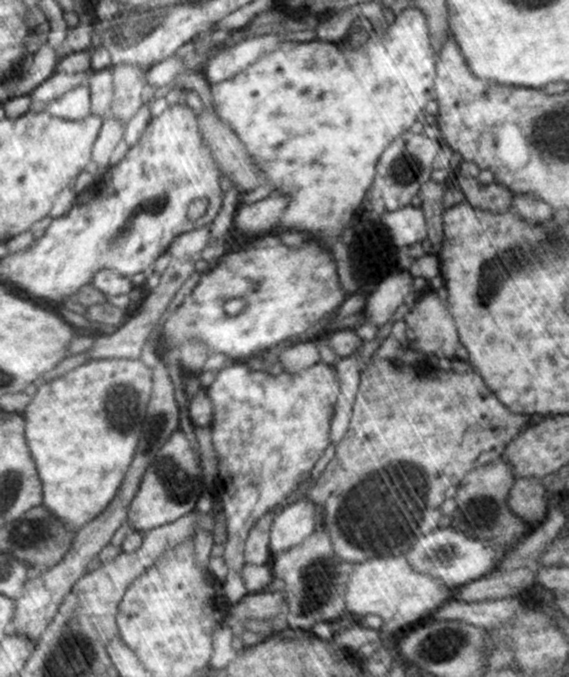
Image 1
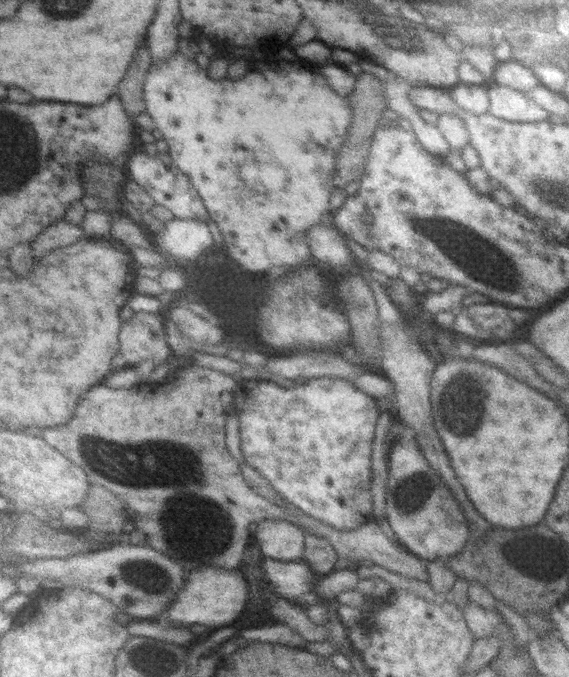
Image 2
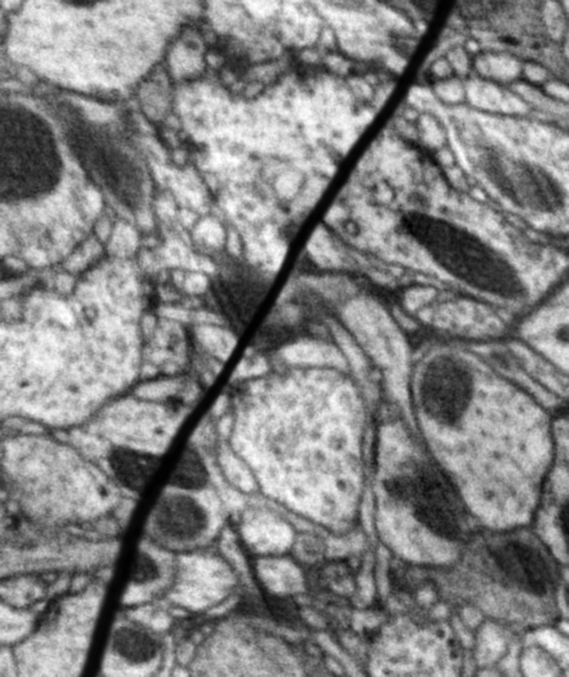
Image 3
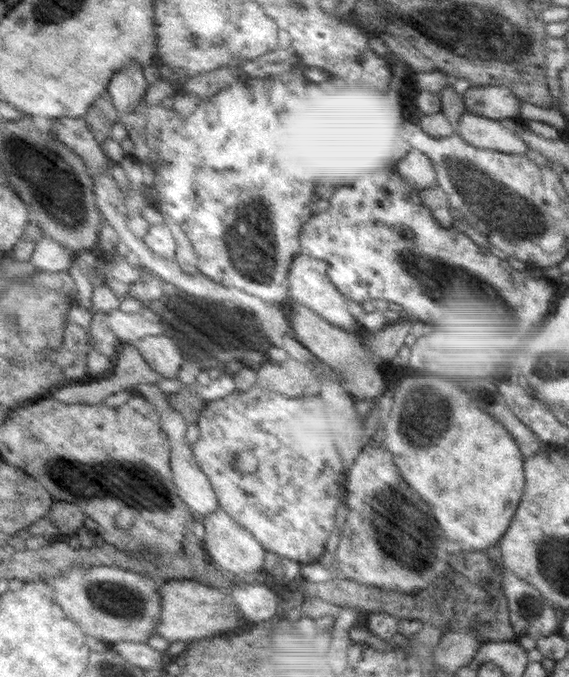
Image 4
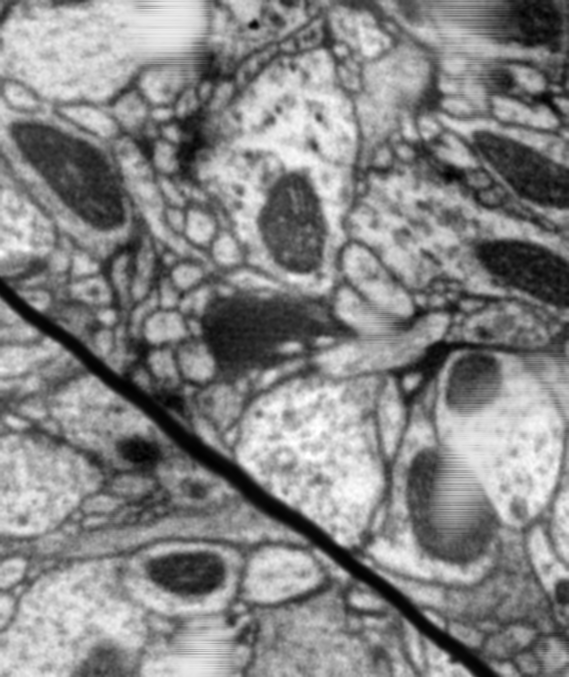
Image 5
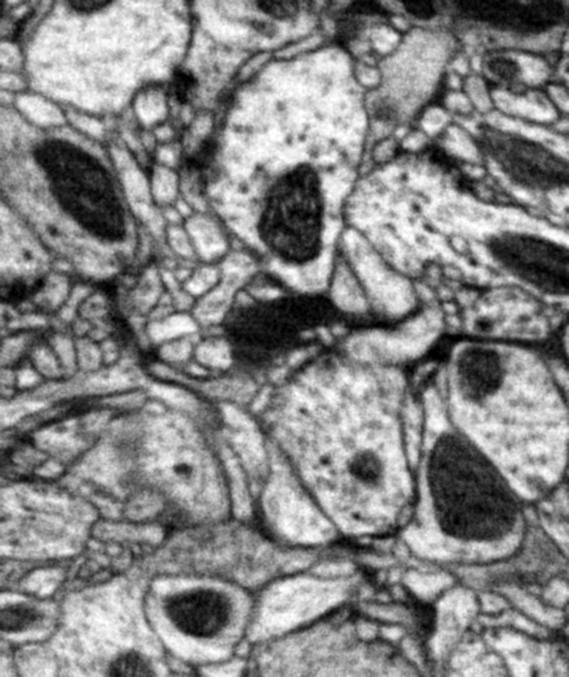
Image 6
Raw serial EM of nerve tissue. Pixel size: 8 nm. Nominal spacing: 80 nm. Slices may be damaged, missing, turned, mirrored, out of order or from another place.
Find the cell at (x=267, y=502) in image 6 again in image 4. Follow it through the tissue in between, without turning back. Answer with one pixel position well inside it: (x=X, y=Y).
(x=236, y=550)

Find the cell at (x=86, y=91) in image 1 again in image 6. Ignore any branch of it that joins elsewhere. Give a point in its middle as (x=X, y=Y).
(x=535, y=107)

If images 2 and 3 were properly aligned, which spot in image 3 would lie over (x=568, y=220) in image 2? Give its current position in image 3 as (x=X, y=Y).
(x=545, y=218)

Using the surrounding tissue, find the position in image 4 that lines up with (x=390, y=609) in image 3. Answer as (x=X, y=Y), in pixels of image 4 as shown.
(x=350, y=625)

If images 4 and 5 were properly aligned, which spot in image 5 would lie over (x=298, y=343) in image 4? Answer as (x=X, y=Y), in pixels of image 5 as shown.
(x=345, y=330)

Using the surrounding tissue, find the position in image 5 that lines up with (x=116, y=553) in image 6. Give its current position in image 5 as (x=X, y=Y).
(x=106, y=527)

